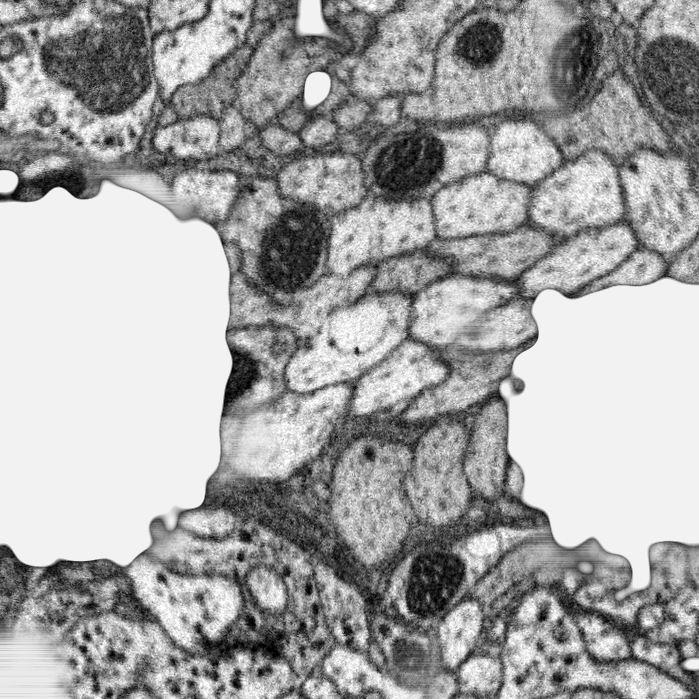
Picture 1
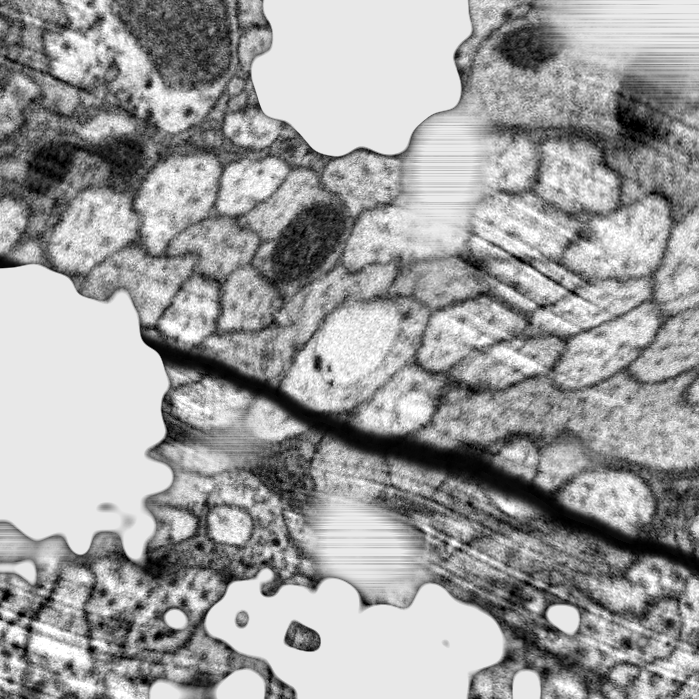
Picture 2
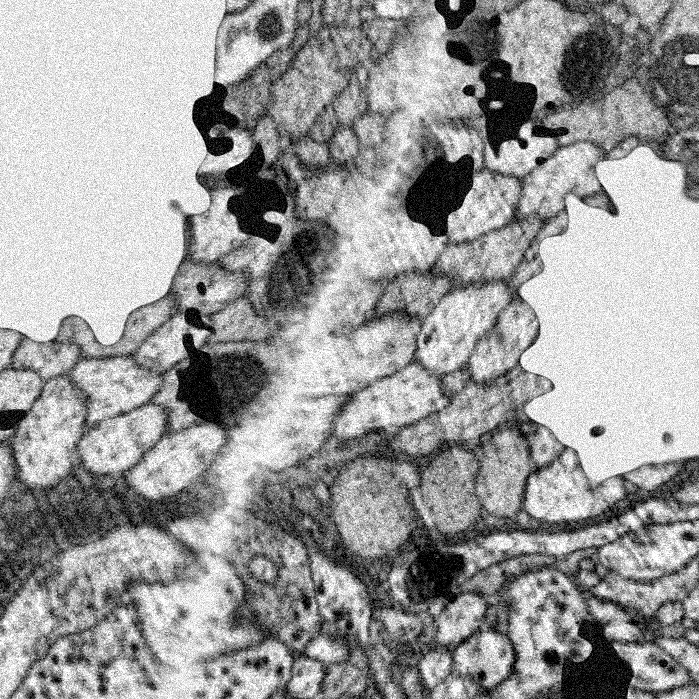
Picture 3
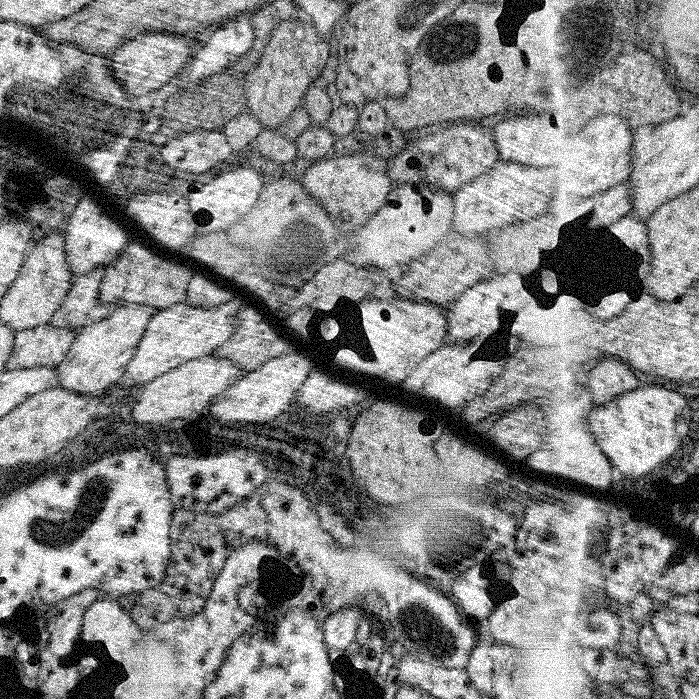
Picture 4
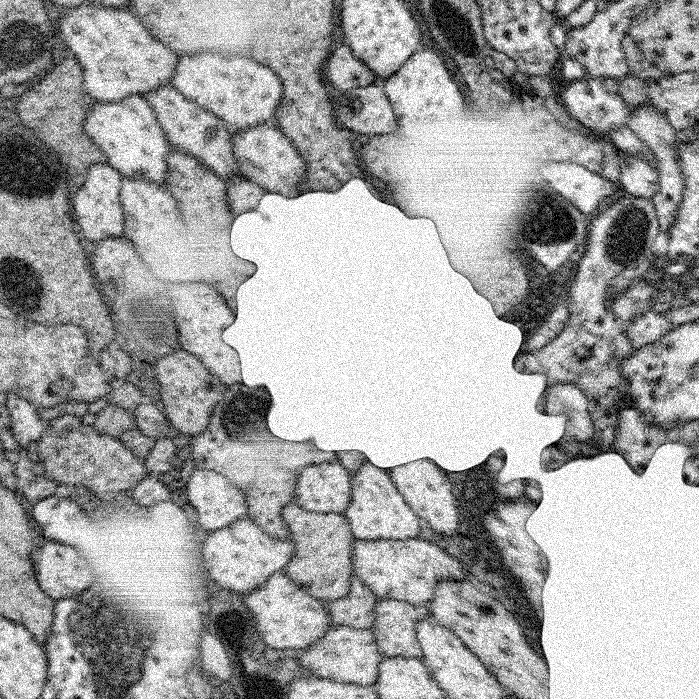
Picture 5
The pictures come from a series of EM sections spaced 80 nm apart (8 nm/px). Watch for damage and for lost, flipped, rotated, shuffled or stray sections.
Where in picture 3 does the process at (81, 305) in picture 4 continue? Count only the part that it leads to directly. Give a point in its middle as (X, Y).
(39, 349)

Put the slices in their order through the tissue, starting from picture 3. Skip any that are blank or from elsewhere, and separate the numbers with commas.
3, 1, 2, 5, 4

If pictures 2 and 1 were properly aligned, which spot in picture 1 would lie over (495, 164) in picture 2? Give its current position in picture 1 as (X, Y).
(462, 147)

